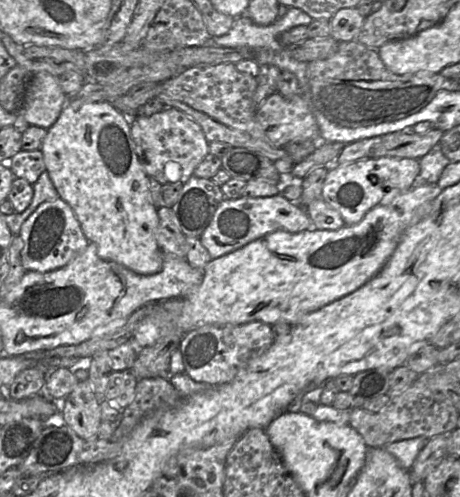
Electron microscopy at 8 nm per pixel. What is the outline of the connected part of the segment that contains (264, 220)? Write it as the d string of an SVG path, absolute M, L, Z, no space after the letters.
M280 193L270 197L225 198L199 239L211 258L215 259L276 231L299 233L311 228L312 221L306 210L299 204L290 202Z

